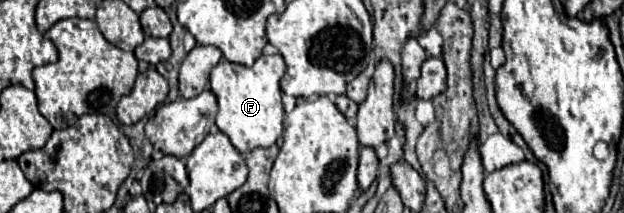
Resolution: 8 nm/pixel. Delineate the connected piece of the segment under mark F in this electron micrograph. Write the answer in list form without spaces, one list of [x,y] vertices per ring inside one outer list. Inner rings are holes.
[[[260,55],[252,67],[230,63],[220,59],[220,63],[210,73],[210,87],[218,99],[216,125],[226,133],[232,145],[240,151],[252,151],[256,147],[270,147],[282,135],[282,91],[280,79],[286,71],[284,59],[280,55]]]

